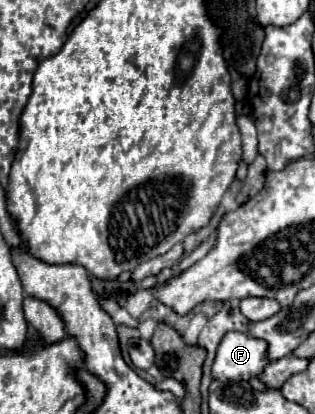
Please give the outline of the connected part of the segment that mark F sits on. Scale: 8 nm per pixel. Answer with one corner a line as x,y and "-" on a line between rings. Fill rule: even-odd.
228,331
216,351
212,377
248,381
258,377
268,365
268,343
250,333

